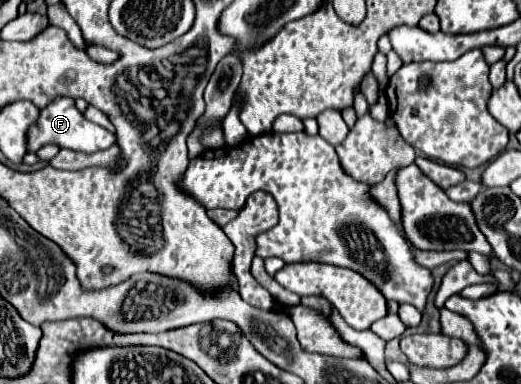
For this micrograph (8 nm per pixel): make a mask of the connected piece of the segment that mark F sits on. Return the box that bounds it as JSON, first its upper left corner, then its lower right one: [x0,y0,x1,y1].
[26,97,116,153]

